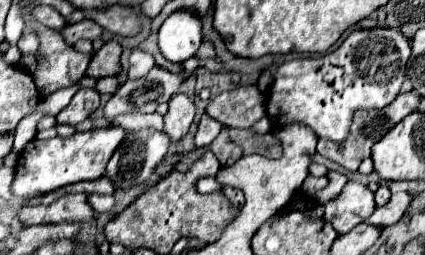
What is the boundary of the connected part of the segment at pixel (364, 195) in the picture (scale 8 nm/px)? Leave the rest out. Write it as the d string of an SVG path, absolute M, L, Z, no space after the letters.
M350 181L336 199L326 203L324 217L334 225L338 235L342 235L368 219L374 209L374 193L366 185Z

